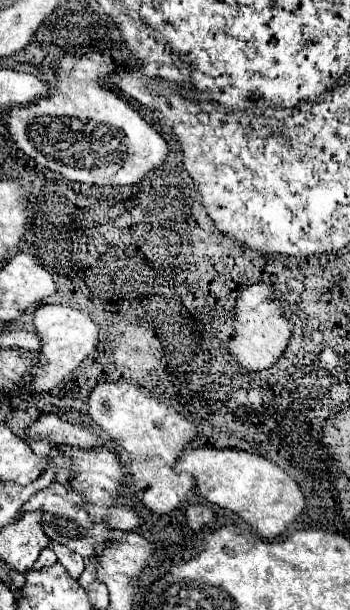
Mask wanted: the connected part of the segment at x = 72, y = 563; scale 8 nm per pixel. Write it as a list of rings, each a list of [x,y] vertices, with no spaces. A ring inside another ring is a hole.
[[[56,541],[50,543],[50,547],[54,549],[58,561],[68,569],[68,573],[70,573],[74,579],[78,579],[80,573],[84,571],[84,559],[82,559],[80,555],[76,555],[74,551],[70,551],[68,547],[62,547],[62,545],[56,543]]]

